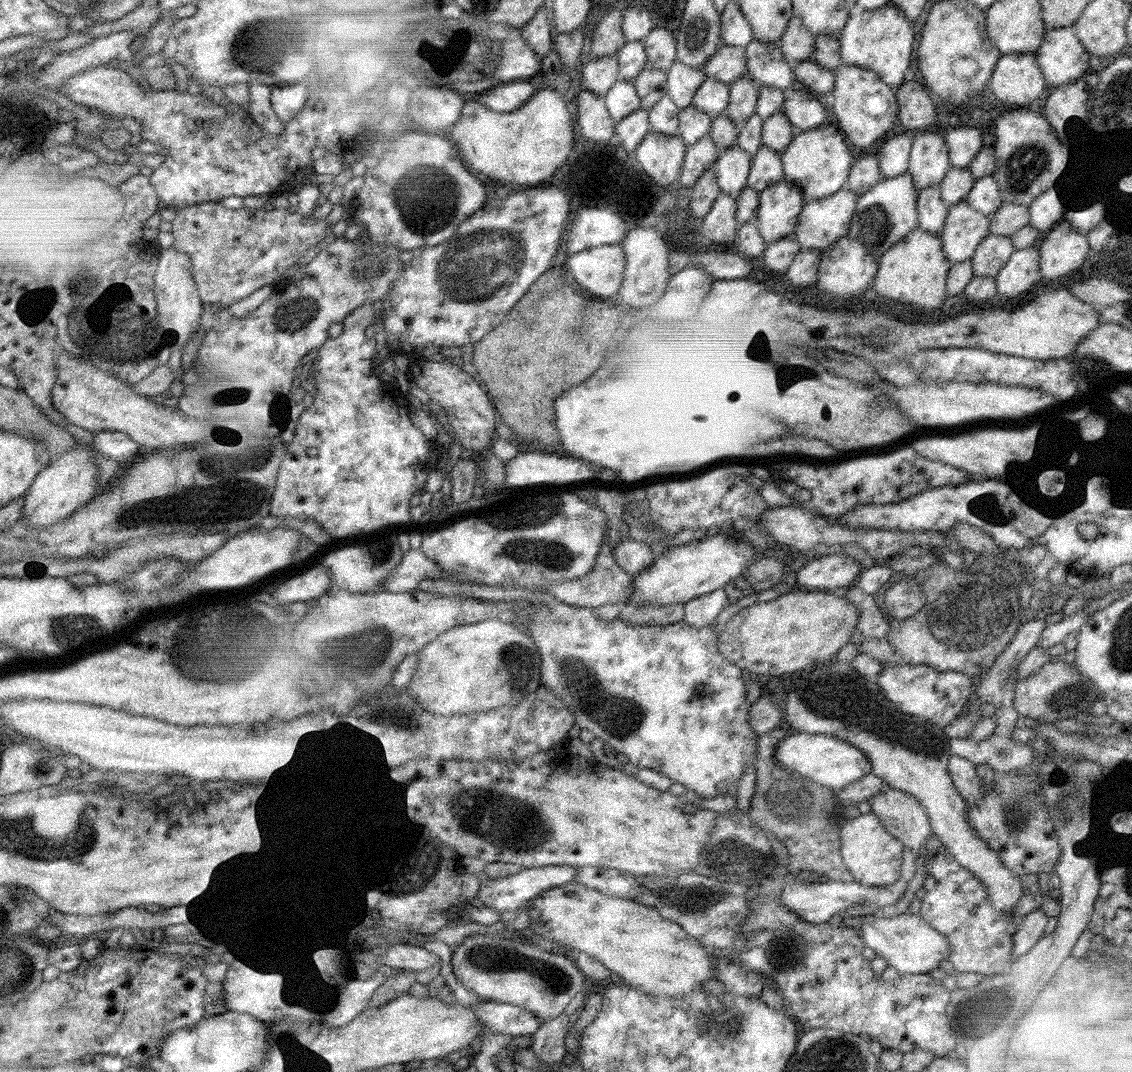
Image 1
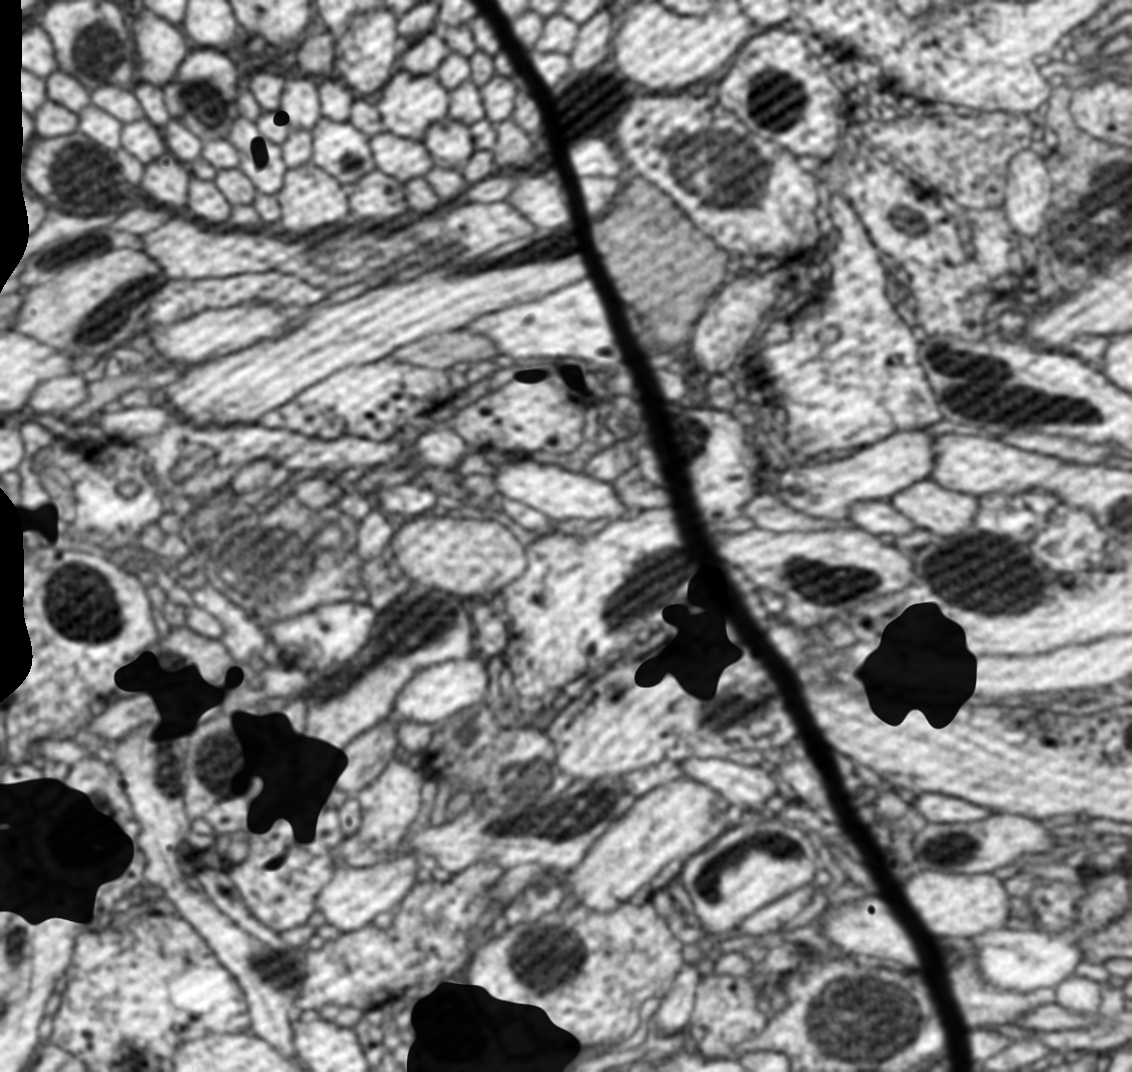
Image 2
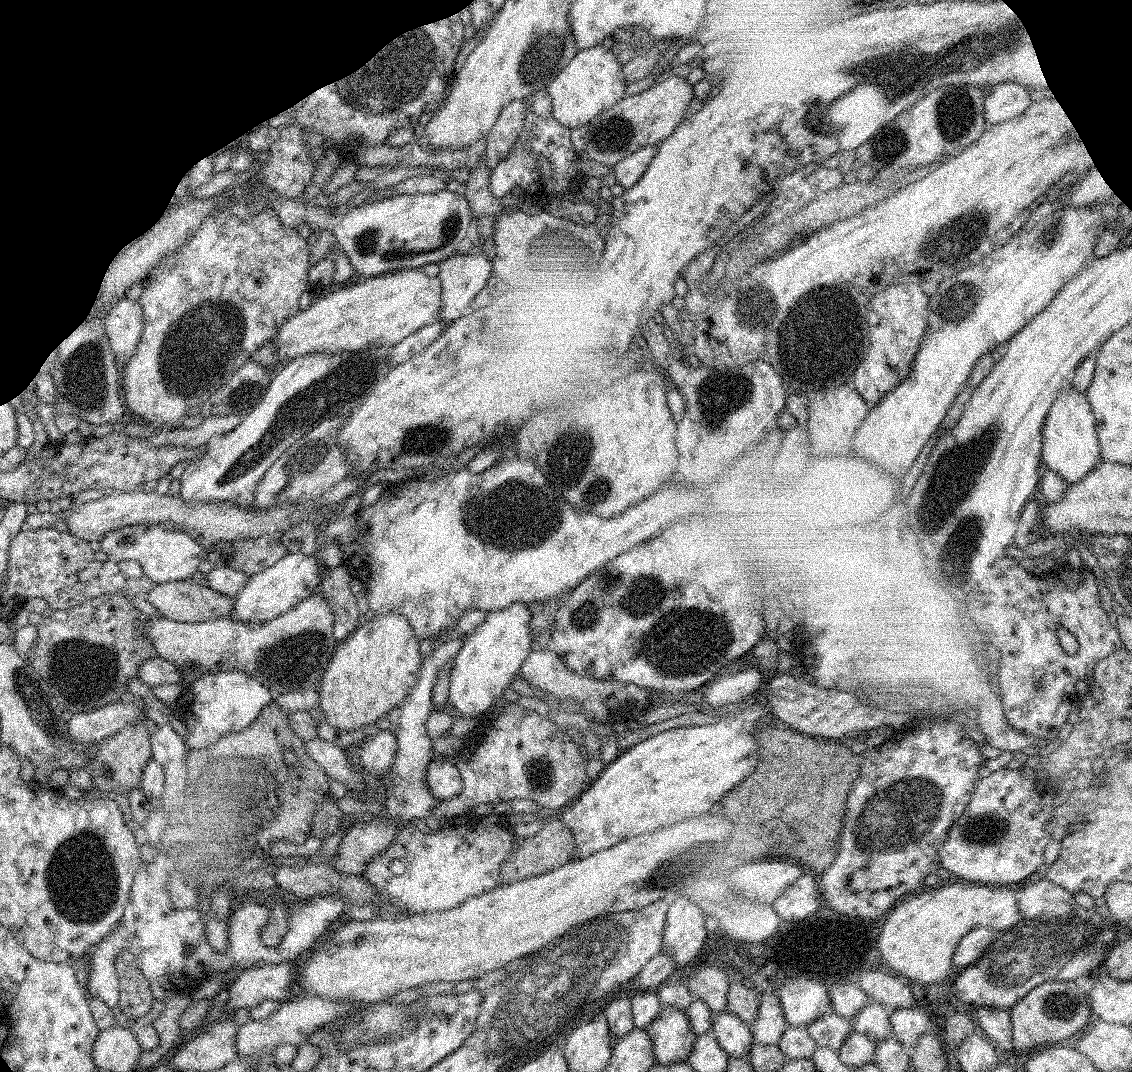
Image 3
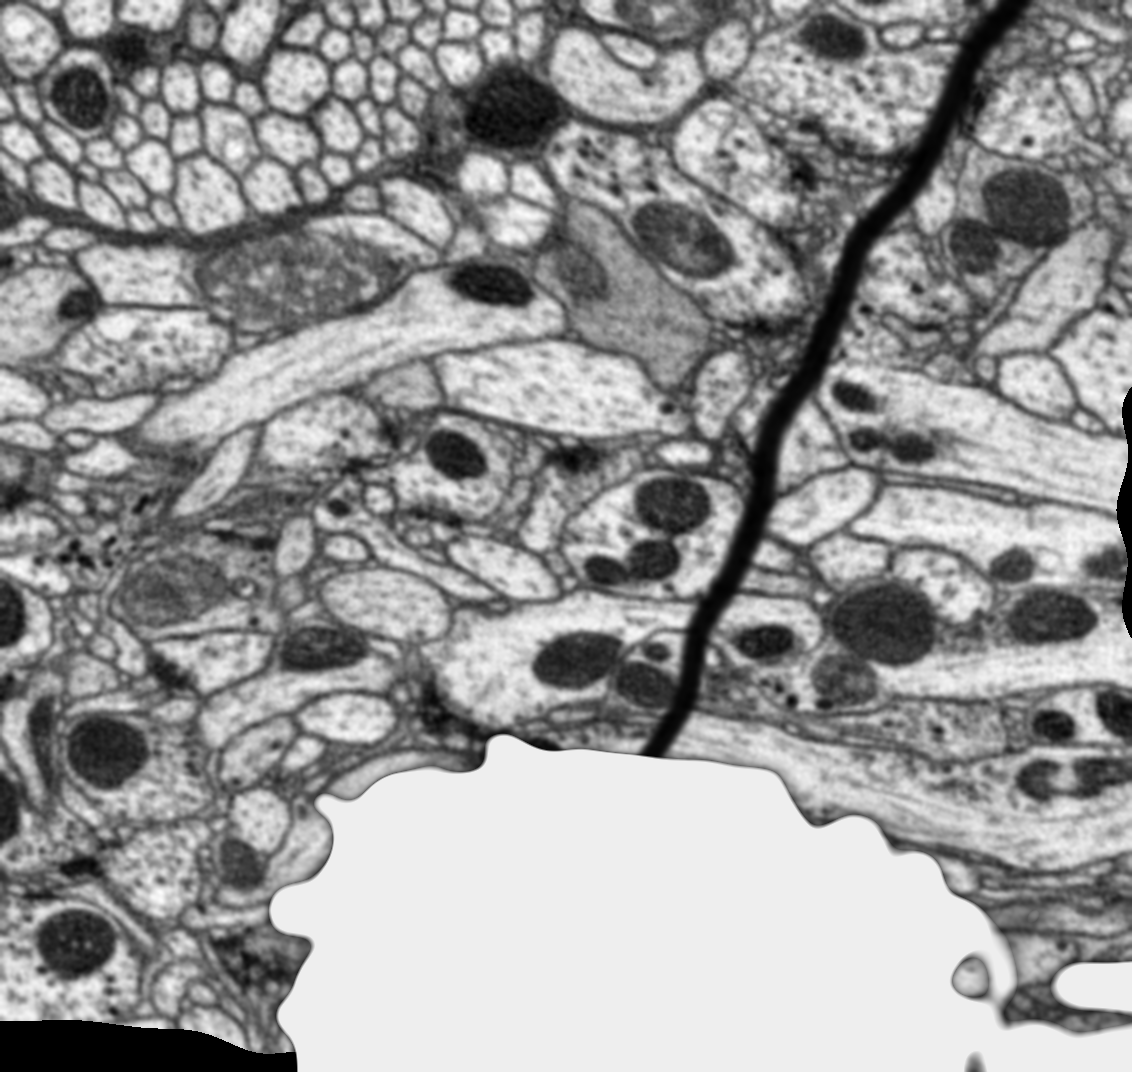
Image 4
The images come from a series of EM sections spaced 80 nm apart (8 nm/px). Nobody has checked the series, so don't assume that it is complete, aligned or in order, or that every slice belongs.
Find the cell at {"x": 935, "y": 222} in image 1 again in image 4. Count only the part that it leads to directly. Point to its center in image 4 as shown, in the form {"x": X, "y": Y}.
{"x": 186, "y": 135}

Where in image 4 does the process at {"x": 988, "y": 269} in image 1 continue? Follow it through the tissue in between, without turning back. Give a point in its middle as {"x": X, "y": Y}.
{"x": 127, "y": 190}

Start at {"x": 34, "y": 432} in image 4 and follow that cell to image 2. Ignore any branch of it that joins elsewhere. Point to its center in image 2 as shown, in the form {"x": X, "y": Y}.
{"x": 61, "y": 393}

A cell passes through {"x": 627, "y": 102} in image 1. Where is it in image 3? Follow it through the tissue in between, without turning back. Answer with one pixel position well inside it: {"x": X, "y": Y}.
{"x": 872, "y": 1019}

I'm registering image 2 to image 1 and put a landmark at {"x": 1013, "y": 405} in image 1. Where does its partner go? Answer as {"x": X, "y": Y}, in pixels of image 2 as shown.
{"x": 212, "y": 320}

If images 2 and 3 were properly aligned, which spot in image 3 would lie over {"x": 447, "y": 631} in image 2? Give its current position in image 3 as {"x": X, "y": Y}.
{"x": 302, "y": 633}

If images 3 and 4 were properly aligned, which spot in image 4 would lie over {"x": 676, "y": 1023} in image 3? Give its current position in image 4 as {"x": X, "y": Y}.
{"x": 350, "y": 136}

